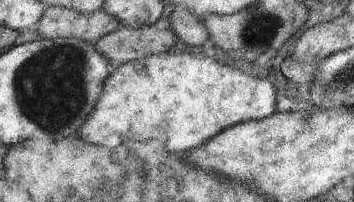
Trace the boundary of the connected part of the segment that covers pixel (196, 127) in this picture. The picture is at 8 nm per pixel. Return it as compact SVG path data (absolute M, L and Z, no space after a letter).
M205 52L201 55L161 53L114 67L103 85L92 117L88 117L86 125L80 129L82 139L104 147L118 147L126 141L144 143L160 139L170 151L188 151L202 147L211 137L229 127L274 115L274 85L270 81L260 77L258 72L244 73L212 59Z

